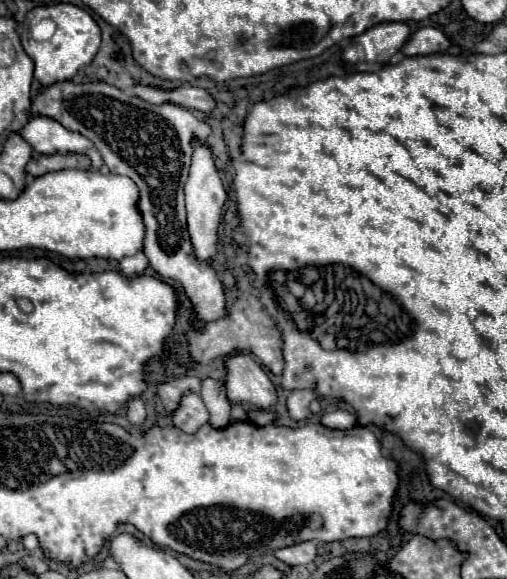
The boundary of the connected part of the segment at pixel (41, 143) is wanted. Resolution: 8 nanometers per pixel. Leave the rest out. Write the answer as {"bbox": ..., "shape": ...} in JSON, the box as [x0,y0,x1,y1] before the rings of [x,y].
{"bbox":[17,116,103,170],"shape":[[[31,116],[29,122],[17,132],[25,142],[31,144],[31,148],[39,154],[55,154],[55,152],[83,152],[91,158],[91,164],[95,170],[103,166],[103,160],[99,152],[95,152],[95,146],[71,132],[65,130],[59,122],[51,118],[41,118],[41,116]]]}

